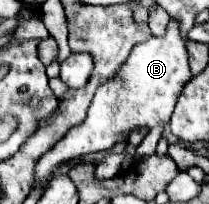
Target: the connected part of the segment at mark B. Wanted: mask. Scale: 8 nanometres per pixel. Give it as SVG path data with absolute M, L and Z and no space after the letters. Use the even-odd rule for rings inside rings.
M170 19L164 37L150 37L148 41L136 45L118 75L98 87L86 121L72 127L64 135L64 139L54 145L54 149L42 155L36 165L36 185L42 183L50 175L50 171L62 161L72 161L90 153L108 151L118 141L126 139L132 129L166 125L170 121L176 99L190 75L192 73L188 67L180 21Z

